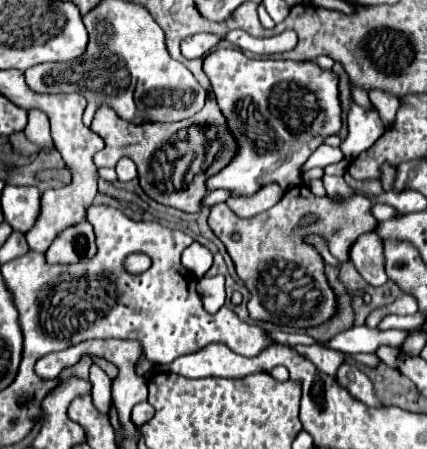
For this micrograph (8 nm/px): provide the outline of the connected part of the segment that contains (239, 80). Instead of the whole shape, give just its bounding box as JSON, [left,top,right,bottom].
[204,49,342,197]

